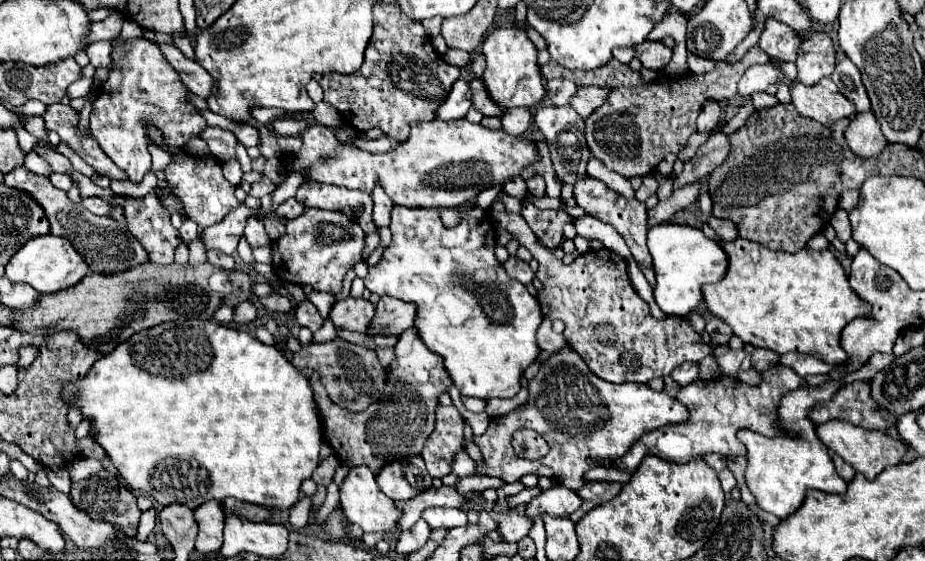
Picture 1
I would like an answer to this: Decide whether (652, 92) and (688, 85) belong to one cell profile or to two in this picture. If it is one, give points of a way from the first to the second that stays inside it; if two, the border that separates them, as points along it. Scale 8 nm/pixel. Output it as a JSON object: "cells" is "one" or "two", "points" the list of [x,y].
{"cells":"one","points":[[655,88],[667,102]]}

